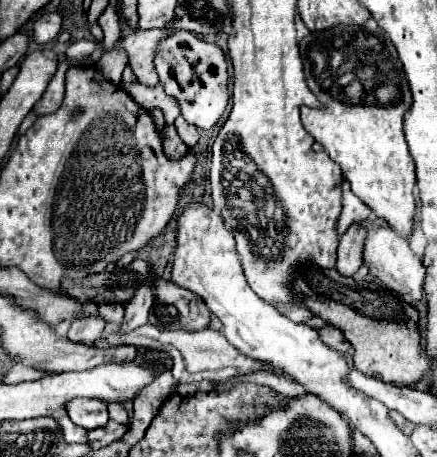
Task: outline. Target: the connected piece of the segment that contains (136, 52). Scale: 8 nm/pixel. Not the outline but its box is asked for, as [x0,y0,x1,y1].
[115,30,165,86]

